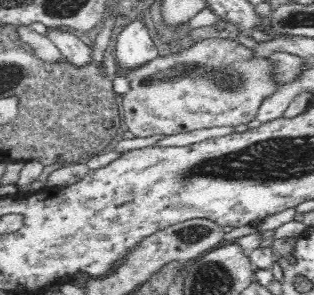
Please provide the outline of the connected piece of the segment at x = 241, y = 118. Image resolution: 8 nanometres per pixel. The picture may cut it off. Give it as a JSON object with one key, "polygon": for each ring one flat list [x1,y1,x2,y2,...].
{"polygon":[[206,38,167,55,159,55,128,75,130,90,122,99,125,130,136,137,149,137,246,124,255,119,262,101,281,87,275,68,268,57,257,56,255,50,230,38]]}

